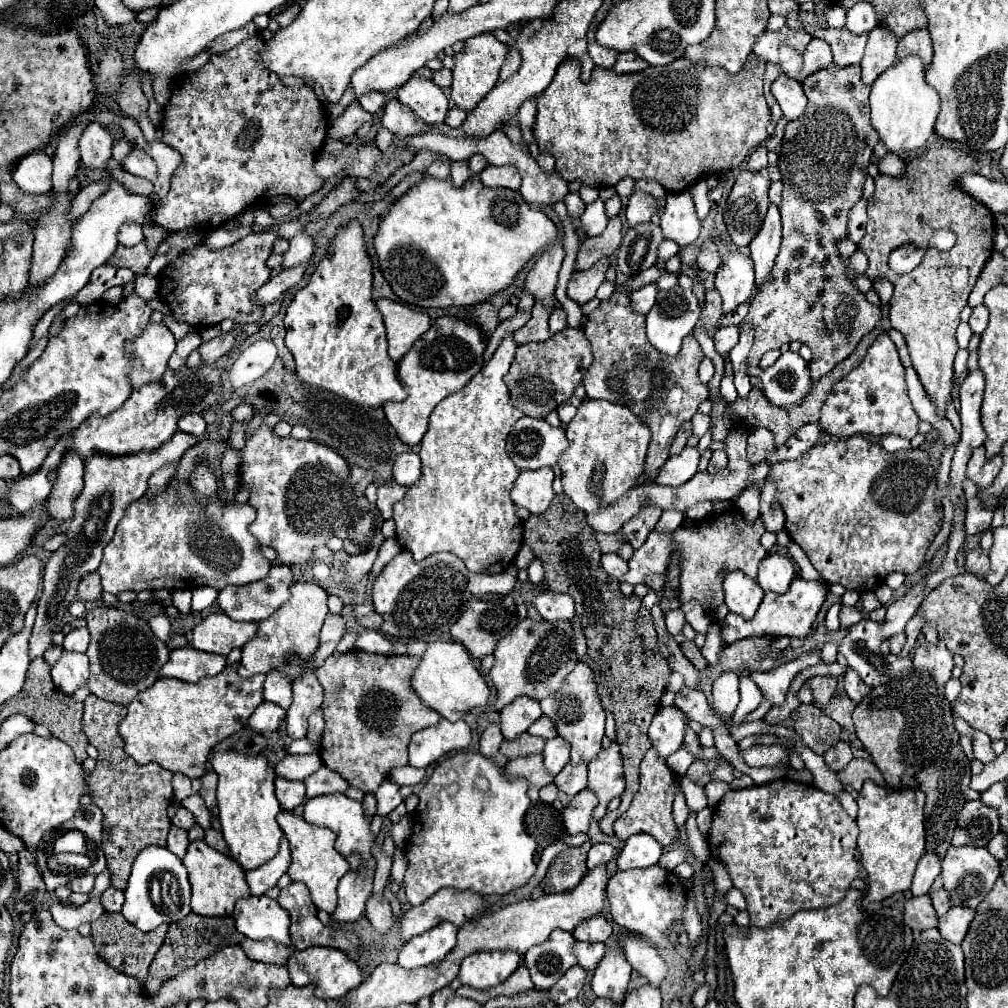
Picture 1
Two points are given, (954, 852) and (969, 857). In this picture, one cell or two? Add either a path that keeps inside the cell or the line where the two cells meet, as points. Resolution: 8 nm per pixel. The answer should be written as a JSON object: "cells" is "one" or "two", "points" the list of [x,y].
{"cells":"one","points":[[962,855]]}

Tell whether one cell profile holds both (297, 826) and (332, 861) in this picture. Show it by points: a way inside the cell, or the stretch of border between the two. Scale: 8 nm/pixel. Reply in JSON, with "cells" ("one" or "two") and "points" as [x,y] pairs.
{"cells":"one","points":[[311,847]]}

